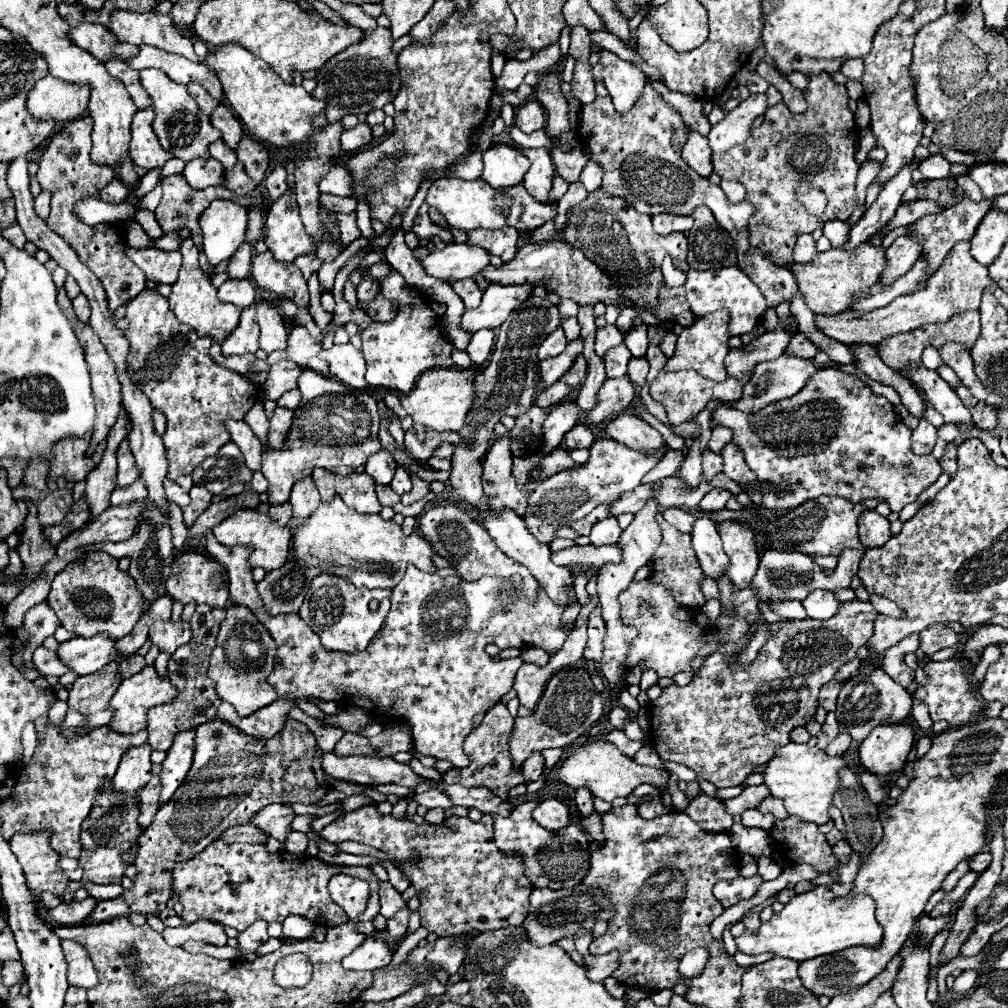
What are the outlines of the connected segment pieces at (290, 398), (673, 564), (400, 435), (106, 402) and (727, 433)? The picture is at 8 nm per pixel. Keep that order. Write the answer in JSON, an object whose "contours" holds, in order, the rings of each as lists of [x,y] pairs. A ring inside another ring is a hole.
{"contours":[[[[294,389],[294,391],[288,391],[288,393],[284,393],[280,399],[278,399],[278,405],[282,407],[290,407],[290,409],[296,409],[298,405],[300,405],[300,391],[298,389]]],[[[662,513],[656,515],[658,525],[662,529],[662,543],[658,547],[658,551],[652,555],[648,569],[650,569],[650,579],[662,587],[666,587],[666,591],[672,593],[672,597],[676,599],[676,603],[680,603],[682,607],[690,607],[690,609],[702,609],[702,605],[706,603],[700,585],[704,579],[704,573],[700,569],[700,563],[696,559],[696,553],[692,551],[692,543],[690,543],[690,535],[680,533],[678,529],[674,529],[670,523],[666,523],[662,519]]],[[[390,413],[390,425],[388,425],[388,431],[390,431],[390,435],[394,437],[394,441],[402,447],[404,445],[404,429],[402,429],[402,425],[400,425],[400,419],[394,415],[394,413]]],[[[60,289],[58,291],[58,307],[64,311],[64,315],[70,319],[72,323],[72,329],[78,337],[78,341],[84,347],[84,355],[86,355],[86,363],[88,363],[88,371],[90,371],[90,377],[92,377],[92,395],[94,395],[94,405],[96,405],[96,421],[94,421],[94,429],[92,429],[92,443],[90,443],[90,449],[96,449],[96,445],[100,441],[106,439],[110,427],[116,423],[116,417],[122,409],[122,391],[120,391],[120,383],[118,383],[118,375],[116,375],[116,369],[114,369],[114,363],[108,359],[108,353],[104,351],[104,345],[100,343],[100,339],[96,339],[96,333],[92,331],[90,325],[84,325],[78,321],[78,317],[74,315],[74,309],[72,309],[72,303],[70,299],[66,297],[66,291]]],[[[716,425],[712,429],[712,439],[710,439],[710,445],[712,445],[712,447],[720,447],[716,453],[722,453],[724,445],[728,445],[730,441],[732,441],[732,429],[730,429],[730,427]]]]}

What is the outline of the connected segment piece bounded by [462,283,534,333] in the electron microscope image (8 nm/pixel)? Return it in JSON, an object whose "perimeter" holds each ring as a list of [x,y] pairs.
{"perimeter":[[[490,283],[488,289],[484,291],[482,305],[464,311],[462,327],[472,333],[478,329],[500,327],[506,321],[506,317],[532,295],[532,291],[534,291],[532,283],[522,283],[522,285]]]}

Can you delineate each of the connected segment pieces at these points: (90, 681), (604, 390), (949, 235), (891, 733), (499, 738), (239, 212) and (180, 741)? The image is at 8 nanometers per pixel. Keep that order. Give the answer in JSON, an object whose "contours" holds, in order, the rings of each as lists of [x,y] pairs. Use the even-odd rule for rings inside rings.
{"contours":[[[[118,661],[108,663],[108,667],[78,677],[72,685],[68,707],[84,713],[88,717],[88,727],[100,727],[110,723],[110,699],[122,681]]],[[[628,375],[618,379],[606,379],[604,385],[600,387],[600,403],[596,405],[594,411],[586,415],[588,423],[600,425],[606,417],[612,419],[620,415],[624,409],[628,409],[634,397],[636,397],[636,389]]],[[[966,197],[958,205],[946,207],[940,215],[926,215],[924,219],[918,219],[910,227],[908,235],[916,237],[920,241],[920,245],[922,245],[922,257],[926,257],[926,261],[928,261],[928,265],[926,265],[928,277],[940,267],[940,263],[948,255],[948,251],[954,247],[954,243],[972,239],[972,231],[976,231],[976,227],[980,225],[980,219],[988,213],[990,203],[992,201],[988,201],[988,199],[982,199],[980,203],[974,203],[970,197]]],[[[908,723],[876,727],[858,749],[860,763],[874,775],[900,771],[914,745],[914,729]]],[[[496,703],[484,717],[484,721],[480,723],[480,727],[476,731],[472,731],[468,735],[468,739],[464,741],[464,753],[470,759],[470,765],[464,769],[450,769],[442,775],[442,781],[452,785],[464,785],[464,787],[478,787],[484,785],[488,787],[492,793],[496,793],[498,797],[508,801],[510,799],[509,790],[520,783],[524,783],[522,775],[510,775],[514,773],[514,759],[510,755],[510,733],[514,727],[514,717],[510,715],[510,711],[506,709],[504,703]]],[[[212,201],[198,217],[204,235],[204,253],[212,265],[232,257],[244,243],[248,227],[248,207],[234,201]]],[[[186,729],[176,733],[174,745],[170,747],[164,763],[162,763],[162,803],[166,803],[174,791],[182,785],[184,777],[188,775],[188,767],[192,767],[194,757],[194,737],[196,729]]]]}

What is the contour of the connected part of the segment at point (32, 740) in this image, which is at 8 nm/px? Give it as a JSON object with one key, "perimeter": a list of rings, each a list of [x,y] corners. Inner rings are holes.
{"perimeter":[[[31,721],[25,726],[22,735],[21,742],[23,745],[23,758],[21,769],[24,769],[30,762],[32,755],[37,746],[37,734],[34,723]]]}

